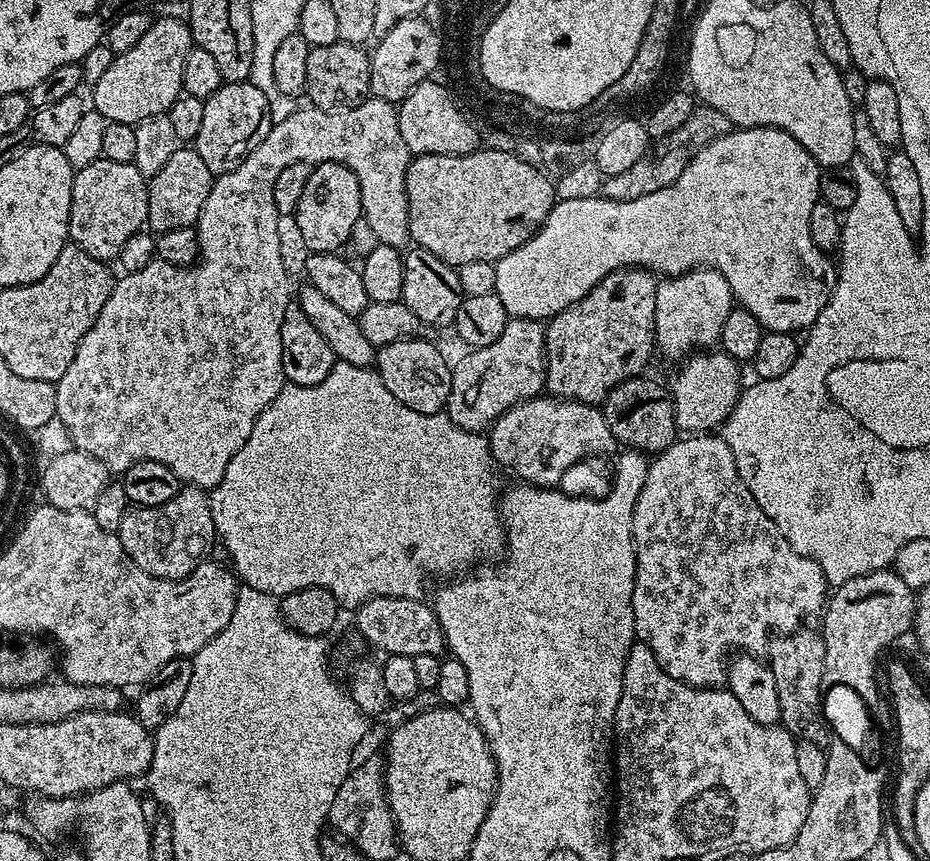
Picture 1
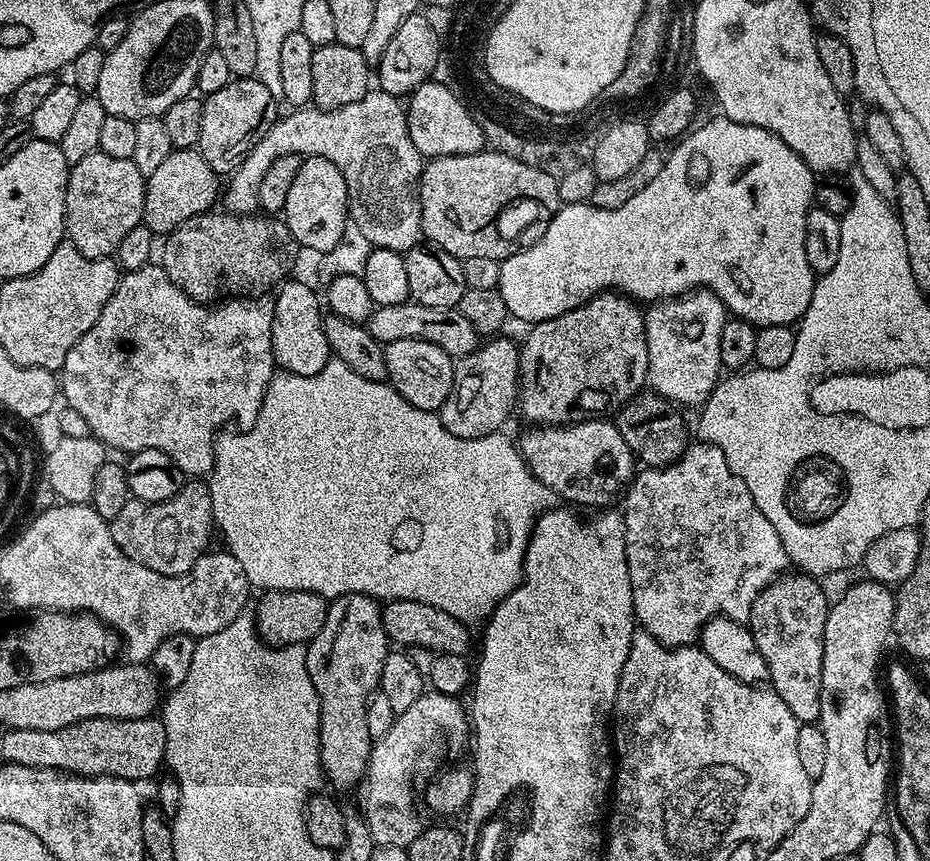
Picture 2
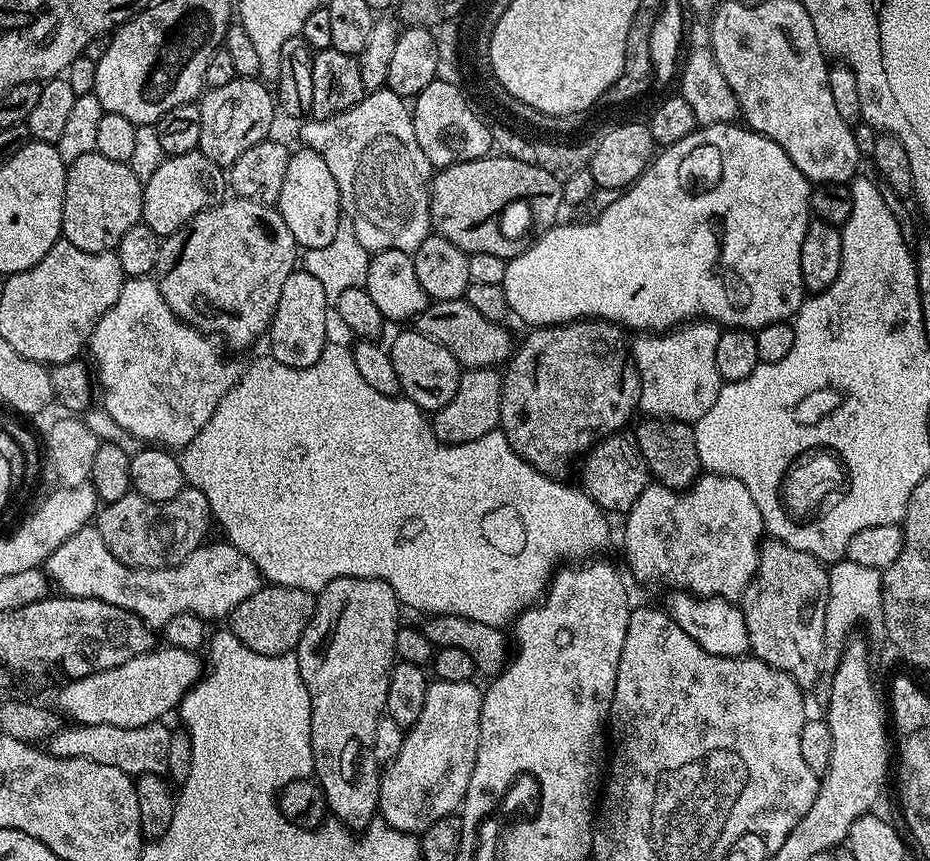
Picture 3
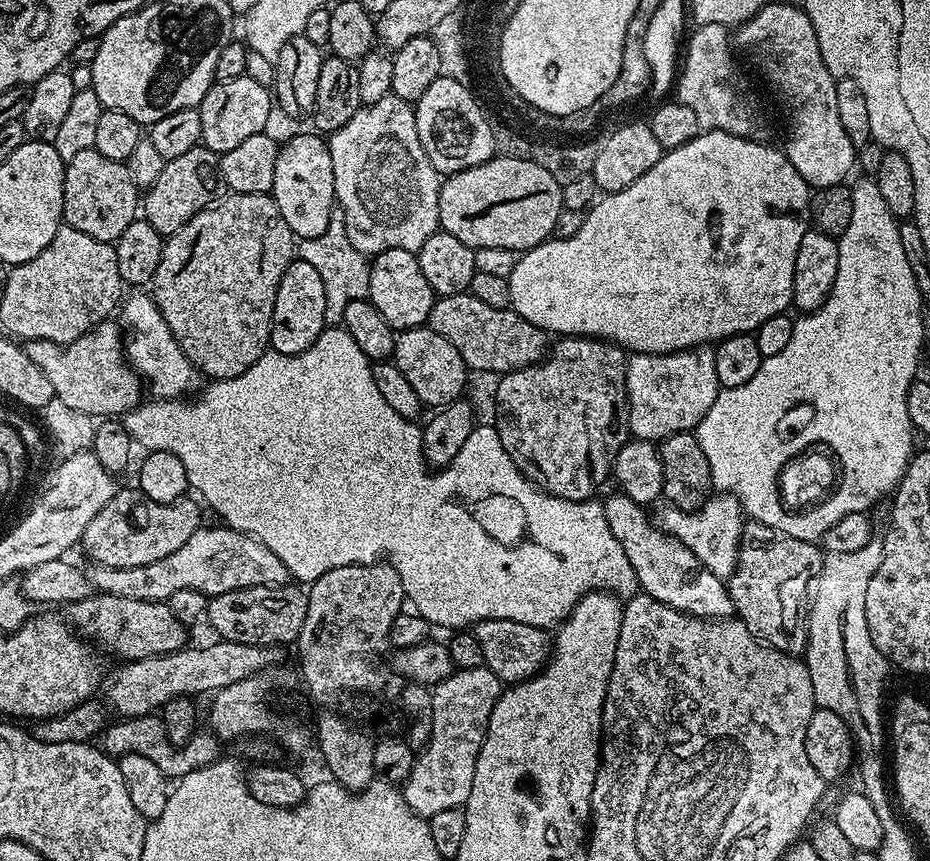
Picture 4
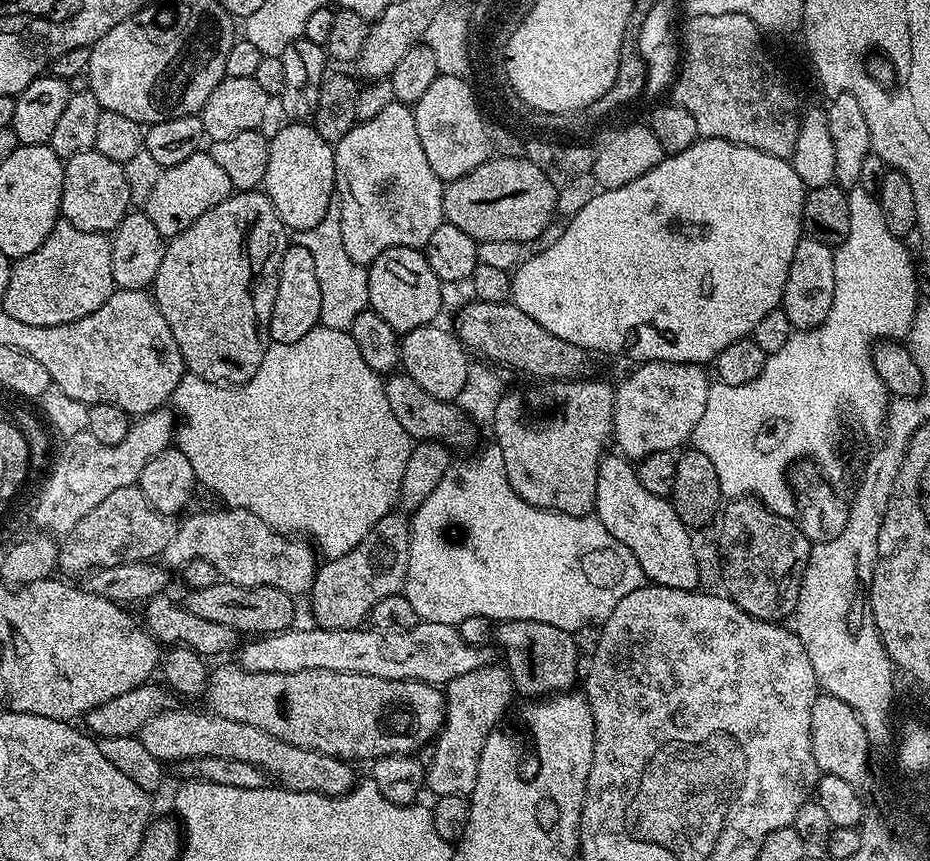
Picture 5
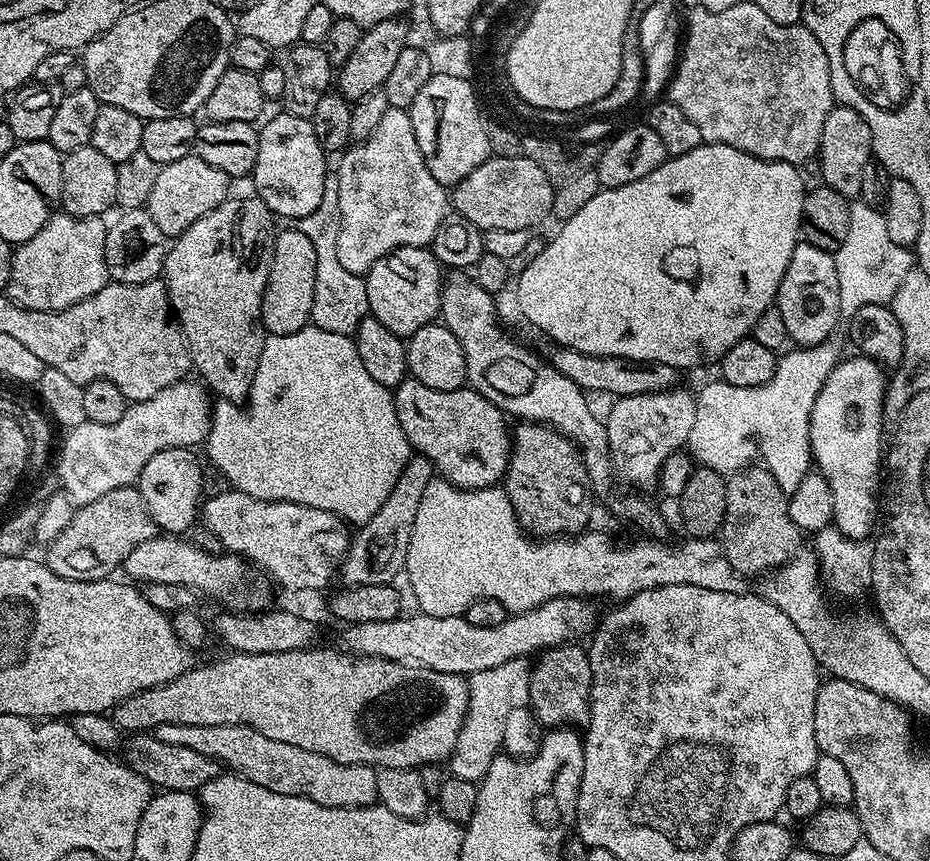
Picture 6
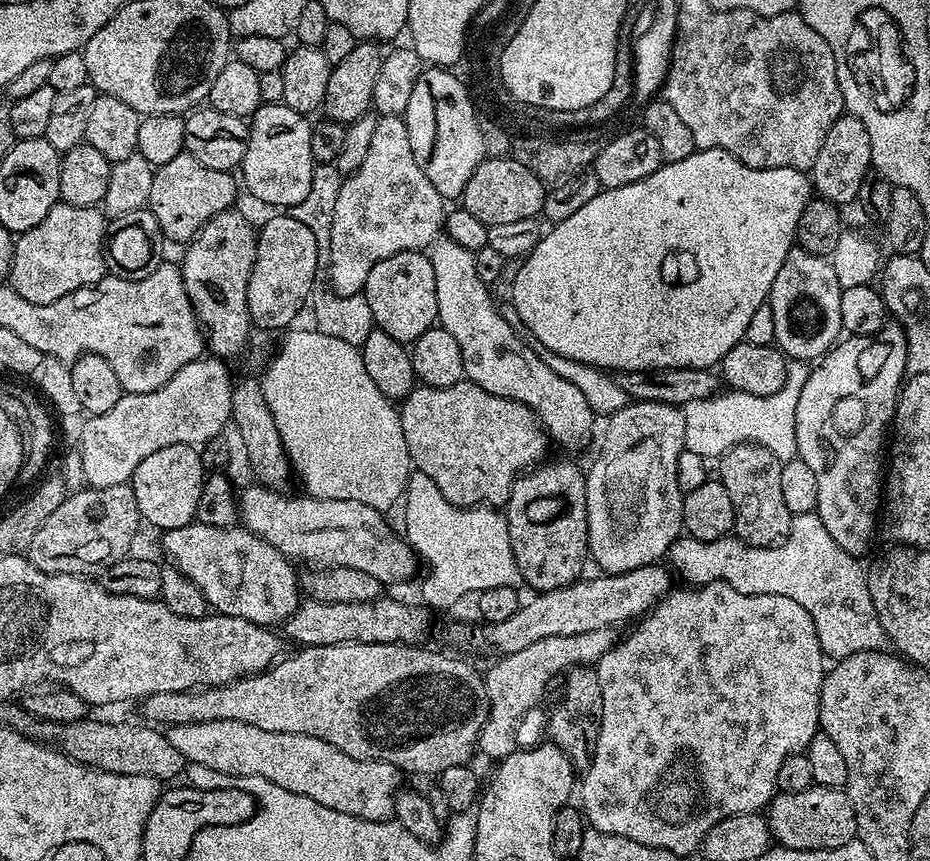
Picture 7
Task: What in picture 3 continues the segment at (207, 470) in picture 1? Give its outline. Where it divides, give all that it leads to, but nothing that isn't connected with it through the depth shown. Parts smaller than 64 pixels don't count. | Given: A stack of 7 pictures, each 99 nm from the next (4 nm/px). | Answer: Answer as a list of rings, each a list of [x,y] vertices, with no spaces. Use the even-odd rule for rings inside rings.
[[[385,86],[377,92],[365,94],[354,106],[350,106],[348,112],[334,114],[334,118],[325,120],[308,118],[300,128],[303,147],[314,149],[328,160],[330,174],[334,174],[338,182],[343,215],[353,222],[354,234],[369,254],[382,250],[415,253],[419,244],[433,231],[430,189],[434,169],[426,154],[422,154],[422,146],[418,146],[412,113],[409,105],[404,104],[407,104],[405,97],[394,94]],[[146,276],[125,279],[118,302],[102,314],[86,348],[89,353],[92,351],[91,363],[95,379],[99,382],[98,396],[104,399],[102,407],[105,412],[137,441],[168,450],[183,450],[200,433],[202,426],[210,422],[222,398],[226,398],[242,375],[242,364],[227,356],[229,353],[225,345],[209,333],[191,328],[185,320],[177,318],[174,310],[166,306],[159,283]]]

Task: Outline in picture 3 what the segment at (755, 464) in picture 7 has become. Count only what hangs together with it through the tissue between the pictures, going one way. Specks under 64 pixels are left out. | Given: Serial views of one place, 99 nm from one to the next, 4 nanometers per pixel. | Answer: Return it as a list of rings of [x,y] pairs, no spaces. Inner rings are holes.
[[[768,538],[760,545],[760,561],[738,601],[746,618],[751,655],[784,672],[801,690],[820,676],[824,664],[824,618],[828,601],[828,568],[802,550]]]

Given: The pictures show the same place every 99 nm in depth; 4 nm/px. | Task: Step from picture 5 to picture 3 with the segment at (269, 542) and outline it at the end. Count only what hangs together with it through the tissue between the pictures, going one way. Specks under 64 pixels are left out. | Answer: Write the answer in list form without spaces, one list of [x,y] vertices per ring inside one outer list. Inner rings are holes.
[[[89,526],[78,530],[78,534],[66,538],[66,542],[62,542],[62,546],[58,546],[58,550],[54,550],[54,554],[48,556],[46,575],[55,587],[56,584],[60,587],[57,589],[63,595],[98,598],[102,602],[110,602],[110,606],[118,606],[142,618],[153,630],[163,629],[164,624],[170,622],[170,618],[187,612],[199,616],[205,622],[220,619],[223,621],[232,615],[238,602],[250,598],[250,594],[254,594],[262,587],[262,577],[260,571],[254,566],[254,562],[250,562],[250,558],[246,558],[242,550],[238,550],[233,544],[227,542],[212,543],[201,544],[181,564],[175,564],[169,568],[131,568],[118,562],[118,558],[110,554],[106,542],[102,542],[102,534],[96,527]]]

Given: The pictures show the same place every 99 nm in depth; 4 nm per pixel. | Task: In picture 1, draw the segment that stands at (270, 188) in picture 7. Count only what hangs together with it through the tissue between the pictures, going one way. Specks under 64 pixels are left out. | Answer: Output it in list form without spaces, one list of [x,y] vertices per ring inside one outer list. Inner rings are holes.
[[[321,160],[313,167],[310,179],[298,198],[294,223],[309,253],[335,252],[349,243],[354,224],[362,216],[362,192],[358,178],[333,160]]]

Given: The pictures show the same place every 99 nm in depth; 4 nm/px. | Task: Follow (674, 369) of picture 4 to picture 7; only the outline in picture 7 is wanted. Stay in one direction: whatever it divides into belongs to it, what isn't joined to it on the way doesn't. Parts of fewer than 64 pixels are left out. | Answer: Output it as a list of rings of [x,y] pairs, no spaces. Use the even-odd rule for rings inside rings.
[[[638,400],[629,402],[625,408],[613,412],[607,417],[608,429],[604,432],[604,445],[596,456],[592,465],[587,465],[584,481],[586,482],[586,518],[588,519],[588,555],[591,563],[597,564],[601,573],[617,576],[630,570],[638,570],[647,564],[663,561],[672,548],[672,543],[680,539],[684,532],[684,491],[678,486],[678,458],[684,453],[684,439],[686,438],[686,418],[683,407],[662,402],[646,402]]]

